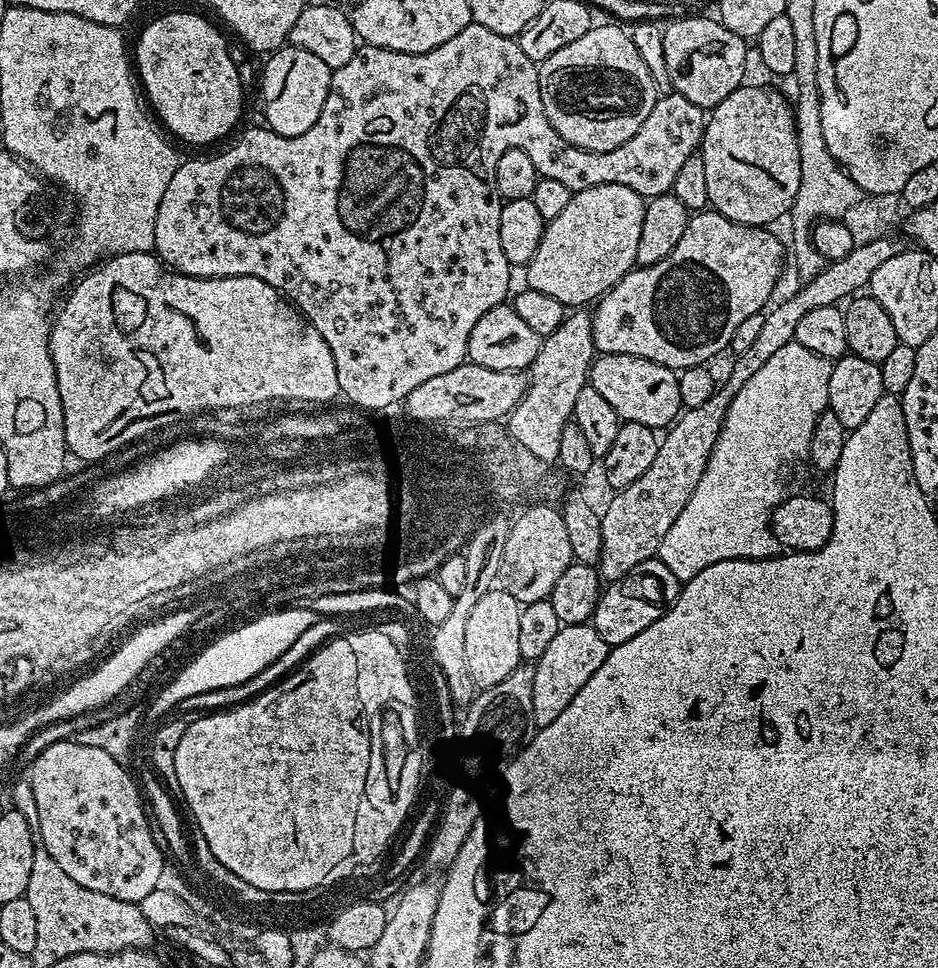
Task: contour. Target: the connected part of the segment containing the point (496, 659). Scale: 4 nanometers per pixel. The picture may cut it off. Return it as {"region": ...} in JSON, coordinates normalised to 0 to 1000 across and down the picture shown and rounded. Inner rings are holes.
{"region":[[[533,605],[526,606],[510,619],[510,624],[501,633],[496,653],[497,688],[503,697],[504,708],[513,712],[527,709],[557,685],[552,671],[552,638],[555,627],[554,621]]]}

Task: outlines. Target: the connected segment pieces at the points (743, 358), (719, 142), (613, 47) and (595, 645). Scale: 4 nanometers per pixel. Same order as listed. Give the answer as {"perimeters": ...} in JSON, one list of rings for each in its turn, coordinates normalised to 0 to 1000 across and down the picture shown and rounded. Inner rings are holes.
{"perimeters":[[[[949,242],[938,243],[922,253],[912,253],[898,268],[880,272],[880,277],[871,285],[866,285],[862,289],[860,286],[844,308],[824,313],[814,322],[812,338],[808,340],[803,355],[795,362],[784,365],[785,373],[781,374],[776,389],[767,394],[761,407],[757,407],[757,411],[753,411],[748,419],[729,421],[726,425],[707,447],[701,469],[697,469],[697,477],[693,477],[689,490],[684,490],[680,498],[672,498],[672,502],[660,505],[654,511],[657,513],[642,525],[642,568],[638,580],[641,600],[662,599],[668,591],[676,589],[676,585],[680,585],[680,581],[689,581],[699,574],[706,556],[710,556],[710,548],[719,543],[719,535],[727,531],[727,523],[736,519],[740,502],[744,502],[753,486],[757,469],[768,451],[778,415],[783,415],[783,407],[787,407],[787,403],[791,403],[791,399],[800,395],[801,388],[828,362],[834,362],[834,357],[848,352],[851,329],[864,324],[864,320],[872,320],[872,316],[894,315],[924,299],[932,279],[964,259],[966,252],[954,248]]],[[[784,91],[754,117],[751,144],[744,154],[745,168],[753,176],[756,212],[785,231],[819,233],[830,223],[840,223],[853,191],[853,160],[845,113],[819,91]]],[[[636,24],[608,48],[599,48],[595,56],[586,56],[574,70],[578,110],[586,130],[603,147],[630,157],[655,155],[676,143],[701,102],[700,80],[689,72],[673,36],[660,24],[648,24],[652,25]]],[[[630,644],[625,645],[602,645],[591,655],[586,667],[582,667],[582,676],[574,679],[569,685],[569,742],[571,743],[572,753],[581,752],[603,729],[608,729],[612,717],[625,709],[633,692],[646,684],[650,673],[650,667],[642,663],[642,655],[633,651]]]]}

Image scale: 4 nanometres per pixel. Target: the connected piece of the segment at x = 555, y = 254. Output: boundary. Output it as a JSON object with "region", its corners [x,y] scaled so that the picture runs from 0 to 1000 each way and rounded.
{"region":[[[643,190],[613,199],[608,205],[603,217],[599,217],[595,225],[581,230],[578,250],[574,250],[574,258],[561,275],[562,296],[574,300],[578,304],[586,304],[586,308],[595,308],[595,312],[603,316],[627,316],[639,310],[668,281],[679,276],[680,246],[684,243],[688,210],[688,204],[672,196],[672,192]]]}

